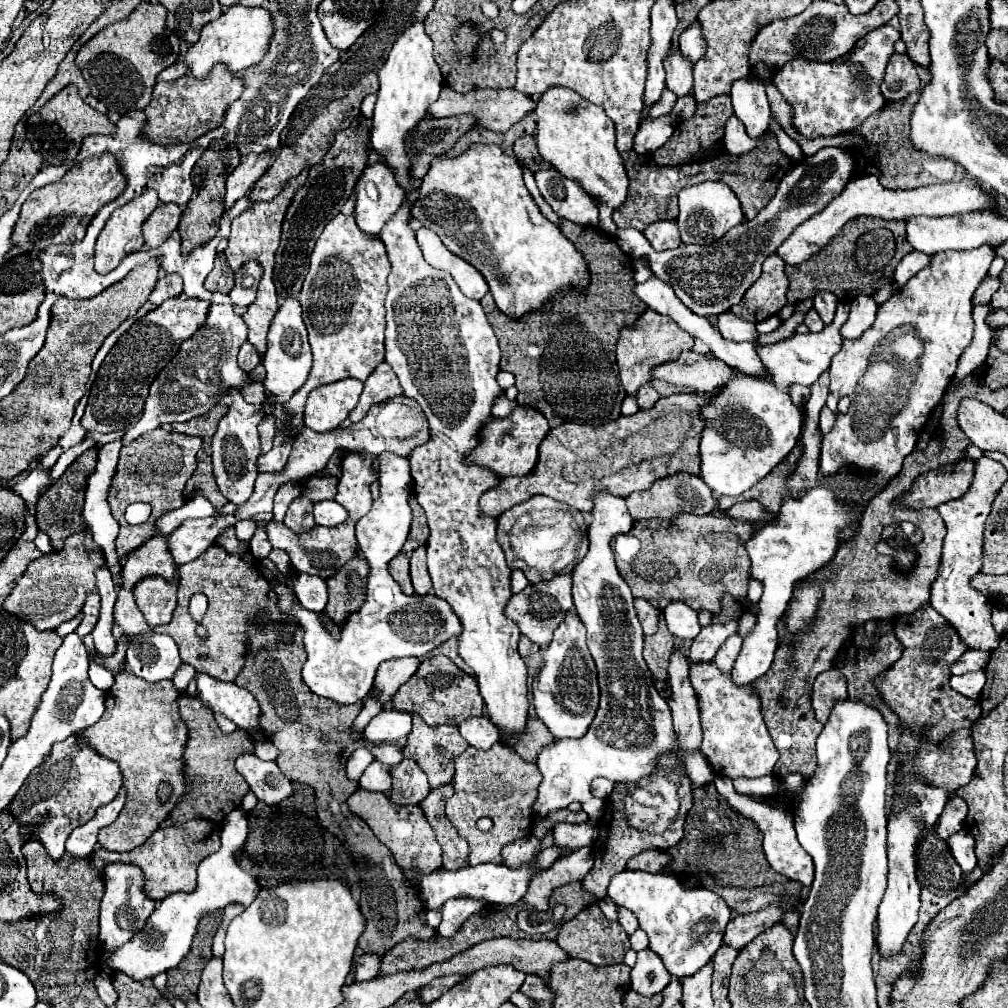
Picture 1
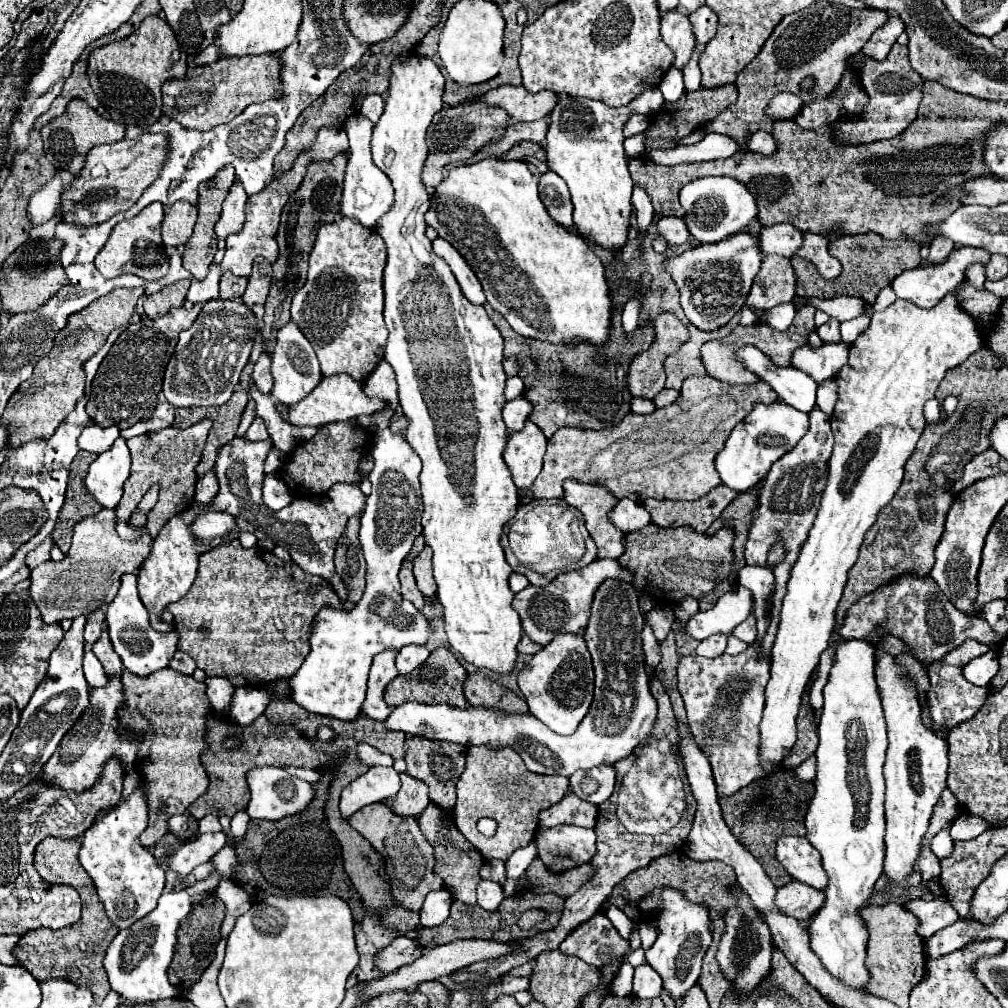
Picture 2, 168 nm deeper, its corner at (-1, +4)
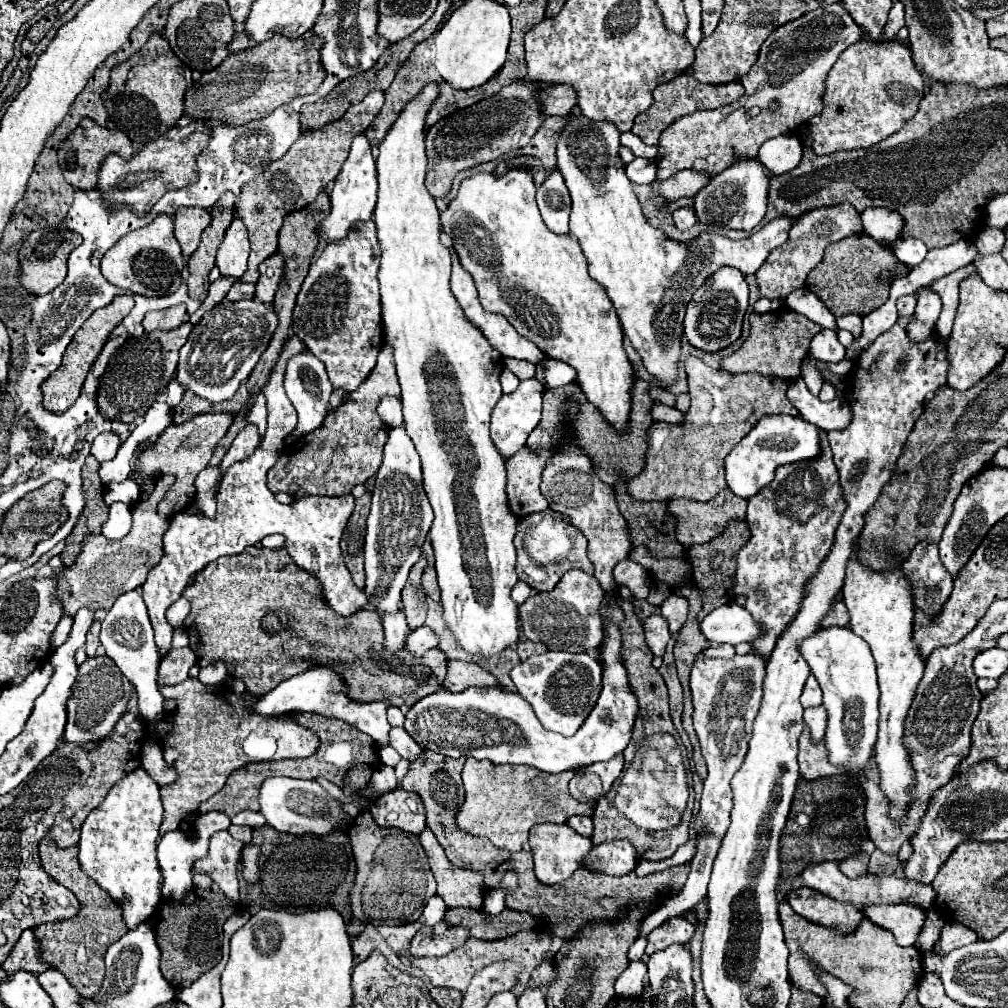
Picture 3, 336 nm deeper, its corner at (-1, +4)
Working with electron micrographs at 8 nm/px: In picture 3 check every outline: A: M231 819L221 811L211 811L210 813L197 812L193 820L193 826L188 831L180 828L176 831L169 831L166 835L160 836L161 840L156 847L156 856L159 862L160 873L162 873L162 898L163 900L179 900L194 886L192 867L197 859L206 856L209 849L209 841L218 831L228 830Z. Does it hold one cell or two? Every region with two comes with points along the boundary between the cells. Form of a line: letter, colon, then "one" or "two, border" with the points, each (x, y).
A: one

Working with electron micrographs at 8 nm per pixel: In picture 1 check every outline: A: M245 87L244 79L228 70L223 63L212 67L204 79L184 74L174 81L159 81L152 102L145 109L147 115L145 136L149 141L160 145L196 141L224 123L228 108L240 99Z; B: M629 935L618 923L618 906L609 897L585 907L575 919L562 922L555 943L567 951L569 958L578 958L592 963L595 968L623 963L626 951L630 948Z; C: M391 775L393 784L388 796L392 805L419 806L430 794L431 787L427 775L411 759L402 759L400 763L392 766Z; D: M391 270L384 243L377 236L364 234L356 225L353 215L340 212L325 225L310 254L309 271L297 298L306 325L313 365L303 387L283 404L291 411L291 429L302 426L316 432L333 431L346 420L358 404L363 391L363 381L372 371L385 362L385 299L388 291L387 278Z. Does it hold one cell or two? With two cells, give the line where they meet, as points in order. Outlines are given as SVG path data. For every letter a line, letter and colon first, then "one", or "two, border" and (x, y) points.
A: one
B: two, border (597, 903), (601, 912), (609, 920), (617, 922)
C: one
D: two, border (362, 382), (352, 377), (344, 377), (314, 388), (305, 398), (302, 411), (304, 425)

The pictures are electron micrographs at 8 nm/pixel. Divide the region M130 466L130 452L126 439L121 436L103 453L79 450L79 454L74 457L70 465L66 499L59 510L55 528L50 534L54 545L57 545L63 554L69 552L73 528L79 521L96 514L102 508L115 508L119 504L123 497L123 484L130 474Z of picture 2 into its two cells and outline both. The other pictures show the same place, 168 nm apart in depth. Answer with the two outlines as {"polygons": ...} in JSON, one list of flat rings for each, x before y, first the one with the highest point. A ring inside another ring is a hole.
{"polygons":[[[120,436,89,465,85,485,92,500,102,508,115,508,123,497,123,484,129,477,130,466,126,439]],[[79,450,79,454,74,457,70,465,66,499,59,510,55,528,50,534,54,545,57,545,63,554,69,552,75,525,85,517,90,517,102,509,99,503,92,500,85,485,89,465,97,457,96,453]]]}

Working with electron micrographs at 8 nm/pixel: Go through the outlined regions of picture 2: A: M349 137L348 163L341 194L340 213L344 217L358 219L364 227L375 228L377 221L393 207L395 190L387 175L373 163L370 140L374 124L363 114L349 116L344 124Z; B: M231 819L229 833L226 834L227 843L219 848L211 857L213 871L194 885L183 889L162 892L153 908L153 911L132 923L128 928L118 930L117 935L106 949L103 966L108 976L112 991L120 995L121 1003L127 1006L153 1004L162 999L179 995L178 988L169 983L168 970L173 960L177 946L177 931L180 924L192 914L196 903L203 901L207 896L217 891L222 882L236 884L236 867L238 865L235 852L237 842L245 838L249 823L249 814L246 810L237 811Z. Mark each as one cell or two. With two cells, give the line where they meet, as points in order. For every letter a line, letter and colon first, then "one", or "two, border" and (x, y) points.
A: one
B: one

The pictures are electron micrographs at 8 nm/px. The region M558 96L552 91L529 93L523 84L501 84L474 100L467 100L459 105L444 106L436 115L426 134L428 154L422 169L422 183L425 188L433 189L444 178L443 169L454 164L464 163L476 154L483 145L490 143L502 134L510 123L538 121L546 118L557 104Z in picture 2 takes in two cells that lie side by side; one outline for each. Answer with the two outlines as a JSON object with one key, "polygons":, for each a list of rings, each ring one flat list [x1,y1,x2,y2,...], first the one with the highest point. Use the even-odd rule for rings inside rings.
{"polygons":[[[501,84,475,99,489,107,501,107,509,115,510,122,515,123,546,118,557,104,558,96,552,91,529,93,523,84]],[[467,100,459,105,444,106,436,115,426,134,428,154,422,169,422,183,425,188,433,189,444,178,443,169,454,164,464,163,476,154,483,145,490,143,502,134,510,124,509,115,501,107,489,107,479,100]]]}

